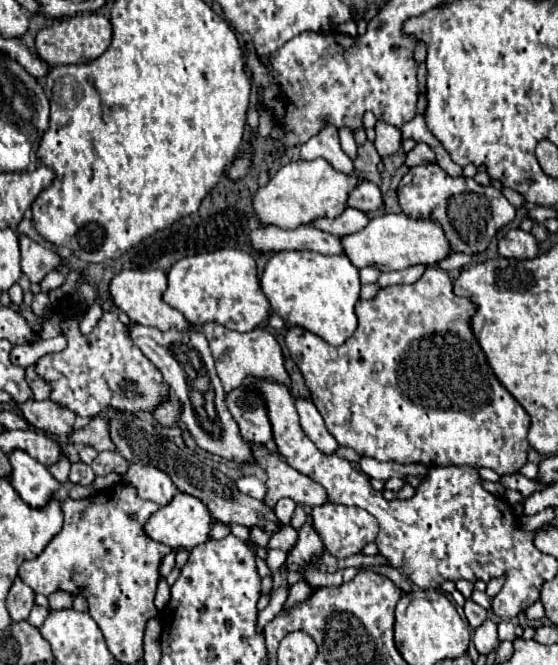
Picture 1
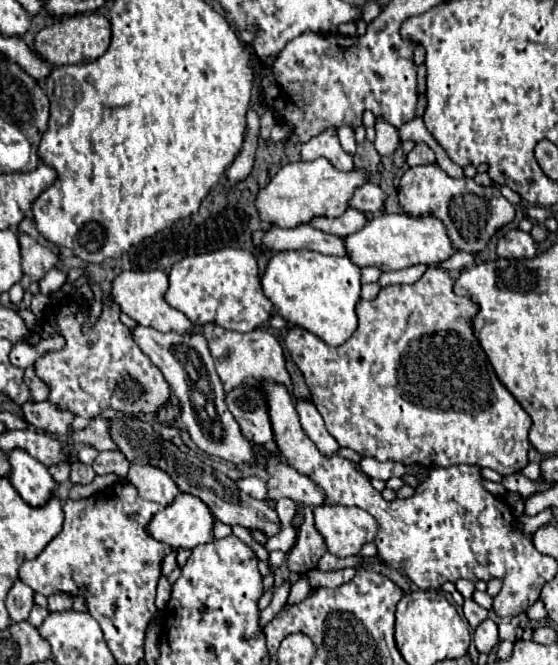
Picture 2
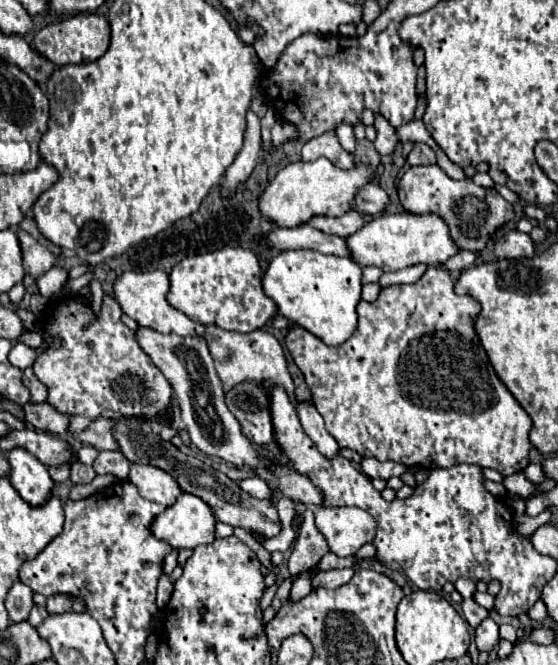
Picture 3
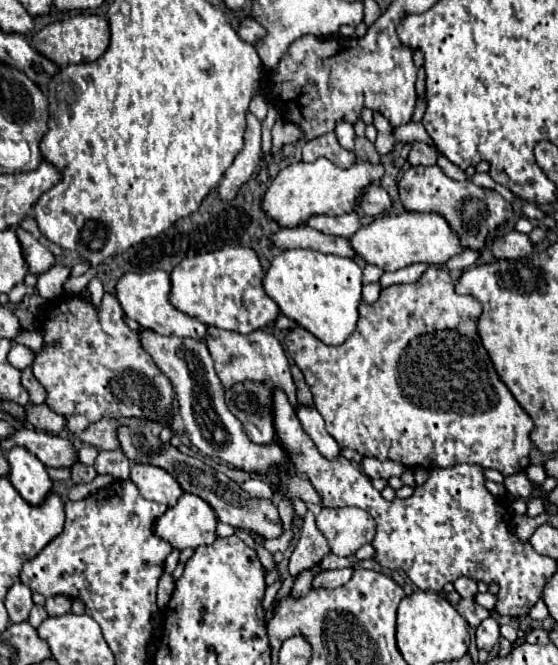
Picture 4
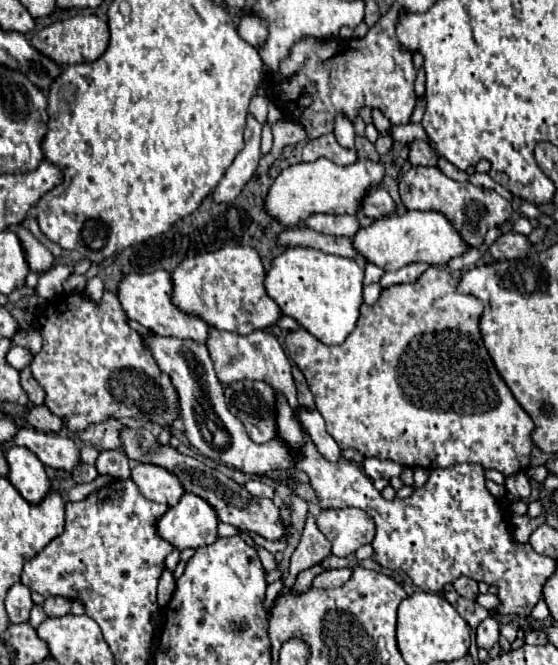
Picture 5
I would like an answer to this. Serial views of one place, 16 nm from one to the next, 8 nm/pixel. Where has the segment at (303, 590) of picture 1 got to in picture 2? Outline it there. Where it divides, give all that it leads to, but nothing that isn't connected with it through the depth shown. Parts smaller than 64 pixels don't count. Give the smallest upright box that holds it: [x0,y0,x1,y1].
[288,574,312,604]

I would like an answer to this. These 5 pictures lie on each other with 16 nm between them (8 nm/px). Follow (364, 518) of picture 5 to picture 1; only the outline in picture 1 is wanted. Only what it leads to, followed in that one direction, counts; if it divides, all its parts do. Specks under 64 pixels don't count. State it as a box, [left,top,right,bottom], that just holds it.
[314,504,378,558]

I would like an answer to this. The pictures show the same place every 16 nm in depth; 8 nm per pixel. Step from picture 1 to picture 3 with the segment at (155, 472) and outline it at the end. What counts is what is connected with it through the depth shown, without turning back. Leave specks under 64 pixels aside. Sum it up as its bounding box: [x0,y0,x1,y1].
[128,464,182,506]

